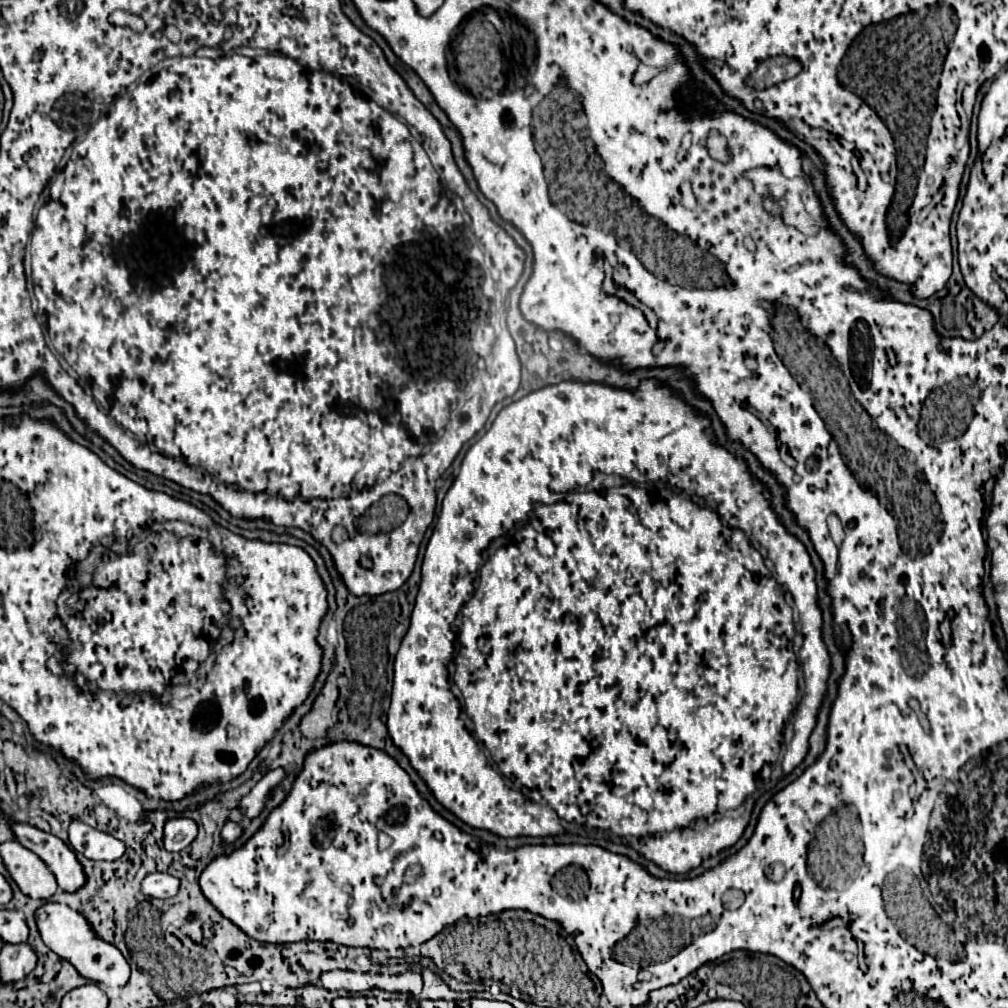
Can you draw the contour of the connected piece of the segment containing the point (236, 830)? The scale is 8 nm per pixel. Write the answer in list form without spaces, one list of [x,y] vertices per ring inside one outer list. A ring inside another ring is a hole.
[[[227,822],[223,828],[221,828],[221,840],[225,844],[233,844],[237,838],[241,838],[243,834],[243,826],[235,824],[235,822]]]

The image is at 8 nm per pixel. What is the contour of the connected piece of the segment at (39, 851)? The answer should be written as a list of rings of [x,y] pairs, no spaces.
[[[11,822],[9,828],[19,844],[29,848],[47,864],[61,890],[75,892],[83,886],[83,868],[79,866],[75,852],[61,838],[23,822]]]

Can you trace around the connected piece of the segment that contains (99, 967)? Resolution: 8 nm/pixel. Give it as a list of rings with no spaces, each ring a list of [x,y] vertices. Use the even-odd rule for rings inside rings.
[[[45,902],[43,906],[39,906],[35,910],[35,922],[37,922],[43,942],[57,956],[61,956],[63,960],[69,960],[81,976],[85,976],[87,980],[93,980],[105,988],[119,988],[119,986],[127,984],[127,980],[129,980],[127,960],[115,946],[95,938],[95,932],[91,930],[89,922],[79,912],[71,910],[67,904]]]

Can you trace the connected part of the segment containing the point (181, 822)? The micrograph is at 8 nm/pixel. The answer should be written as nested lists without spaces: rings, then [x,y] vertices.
[[[175,818],[165,824],[165,848],[177,850],[183,848],[185,842],[192,842],[196,837],[197,824],[190,818]]]

